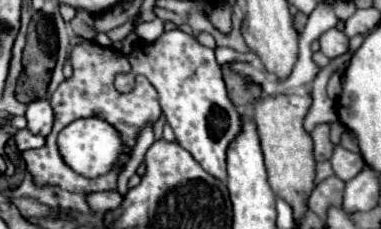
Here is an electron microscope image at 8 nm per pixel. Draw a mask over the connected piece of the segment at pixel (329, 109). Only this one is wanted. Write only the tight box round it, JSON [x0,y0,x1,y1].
[305,53,351,133]

